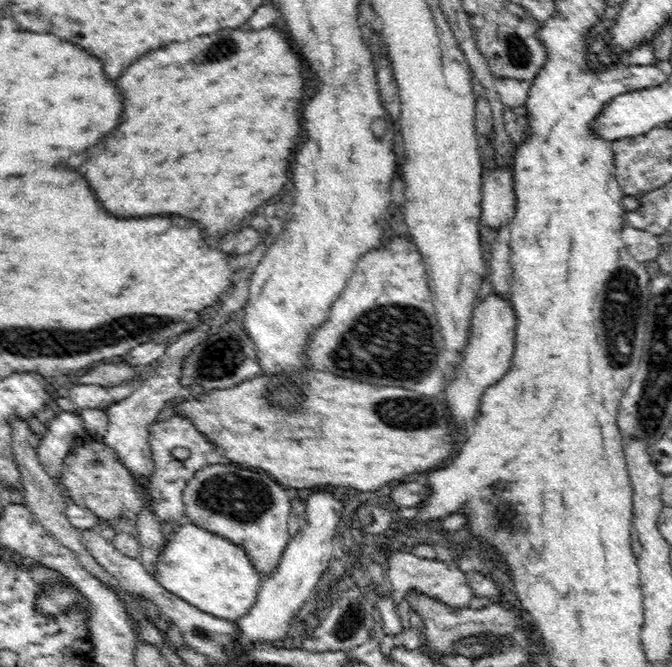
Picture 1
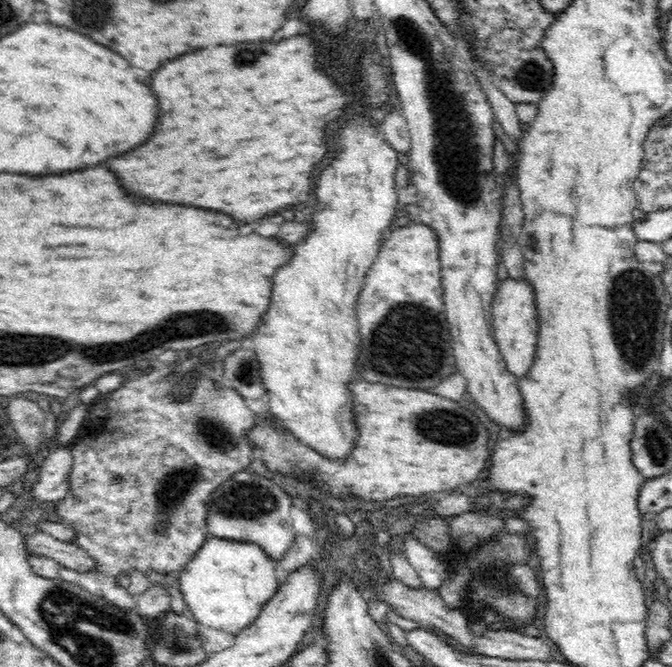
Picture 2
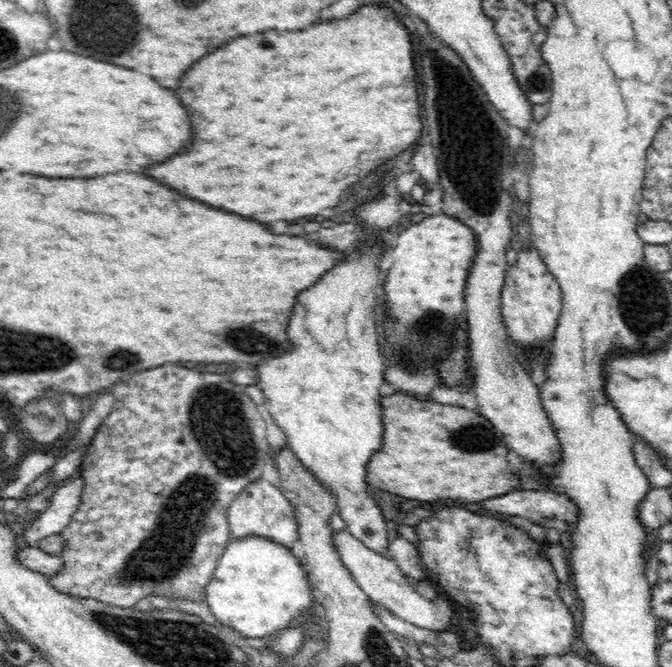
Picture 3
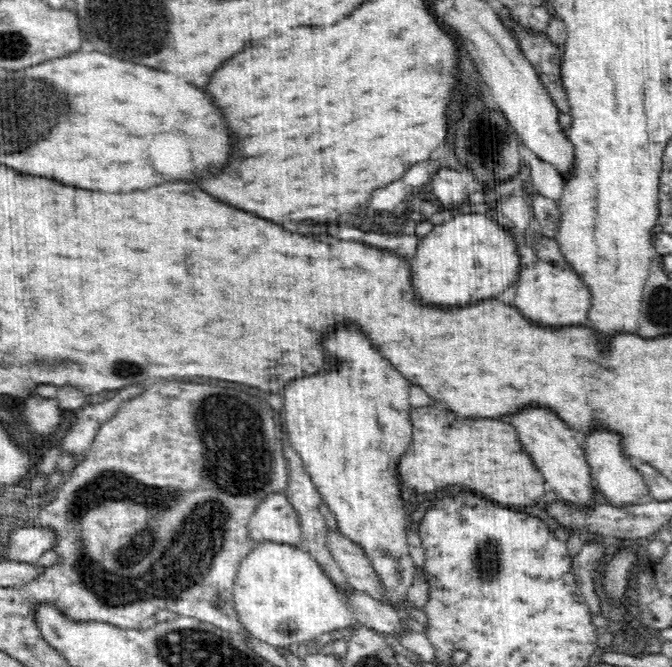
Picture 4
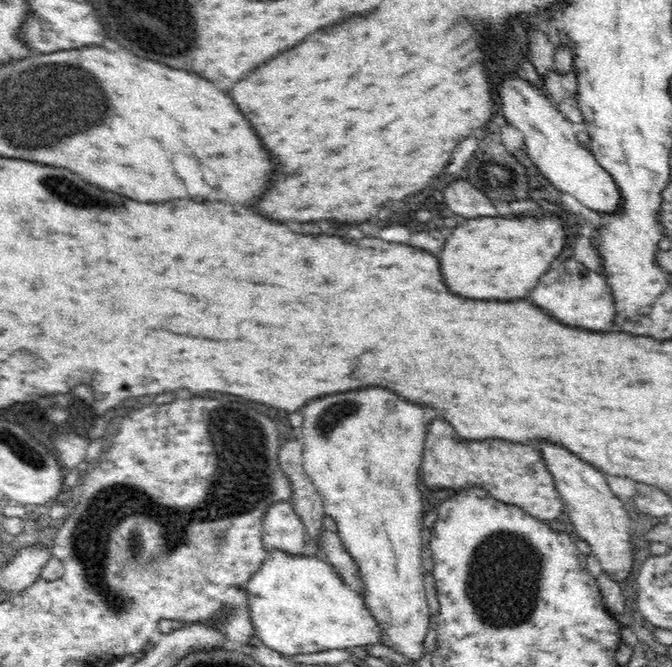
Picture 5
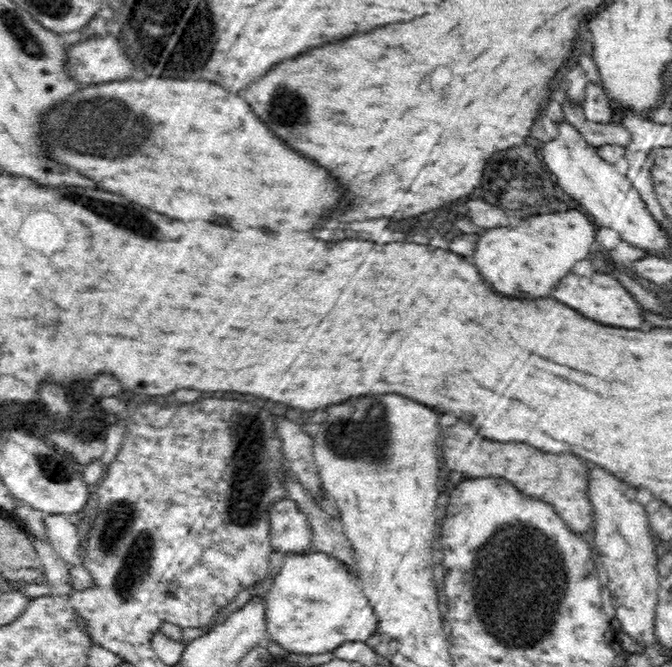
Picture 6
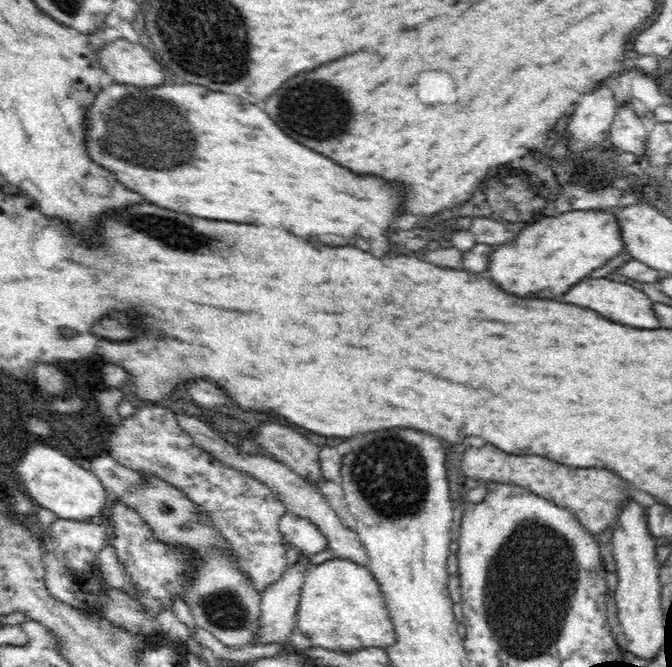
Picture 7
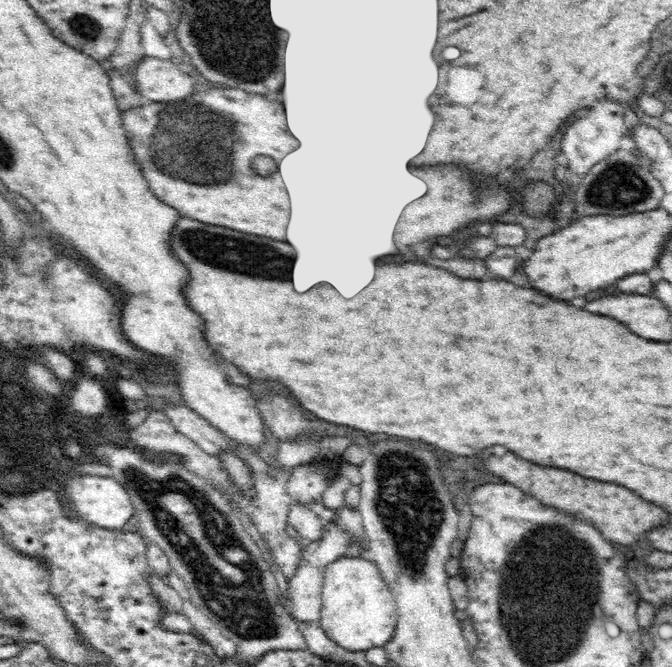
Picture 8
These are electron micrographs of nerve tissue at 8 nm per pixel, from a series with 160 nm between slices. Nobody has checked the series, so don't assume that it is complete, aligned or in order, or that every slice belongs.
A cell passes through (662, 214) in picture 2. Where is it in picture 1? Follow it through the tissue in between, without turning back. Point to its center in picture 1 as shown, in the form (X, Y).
(657, 209)

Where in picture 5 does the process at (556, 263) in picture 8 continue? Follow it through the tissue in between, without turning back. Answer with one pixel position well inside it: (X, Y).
(490, 259)

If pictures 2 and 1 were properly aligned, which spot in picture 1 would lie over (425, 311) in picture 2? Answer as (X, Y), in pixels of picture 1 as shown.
(424, 317)

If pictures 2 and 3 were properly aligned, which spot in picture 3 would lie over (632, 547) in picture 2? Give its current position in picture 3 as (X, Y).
(637, 547)

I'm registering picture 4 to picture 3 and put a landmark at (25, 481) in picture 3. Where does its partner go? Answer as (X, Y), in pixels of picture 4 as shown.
(19, 476)

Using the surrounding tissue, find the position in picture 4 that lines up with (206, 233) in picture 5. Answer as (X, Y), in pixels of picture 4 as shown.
(207, 229)

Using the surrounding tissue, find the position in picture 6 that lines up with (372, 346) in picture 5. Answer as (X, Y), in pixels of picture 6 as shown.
(380, 338)

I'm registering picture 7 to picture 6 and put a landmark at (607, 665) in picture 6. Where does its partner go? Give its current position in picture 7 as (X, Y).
(595, 652)

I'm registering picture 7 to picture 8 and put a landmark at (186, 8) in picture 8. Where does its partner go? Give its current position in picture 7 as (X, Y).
(185, 12)

